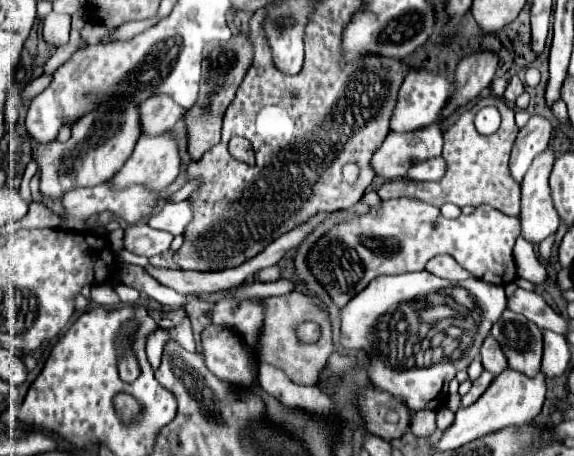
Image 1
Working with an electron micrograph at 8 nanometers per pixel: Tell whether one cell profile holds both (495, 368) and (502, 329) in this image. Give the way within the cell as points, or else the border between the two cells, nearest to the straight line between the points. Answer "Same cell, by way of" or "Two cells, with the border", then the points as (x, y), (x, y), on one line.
Two cells, with the border (490, 335), (493, 338), (495, 338), (495, 340), (499, 343), (499, 346), (501, 347), (503, 354), (505, 355), (506, 361), (508, 362), (508, 369)

